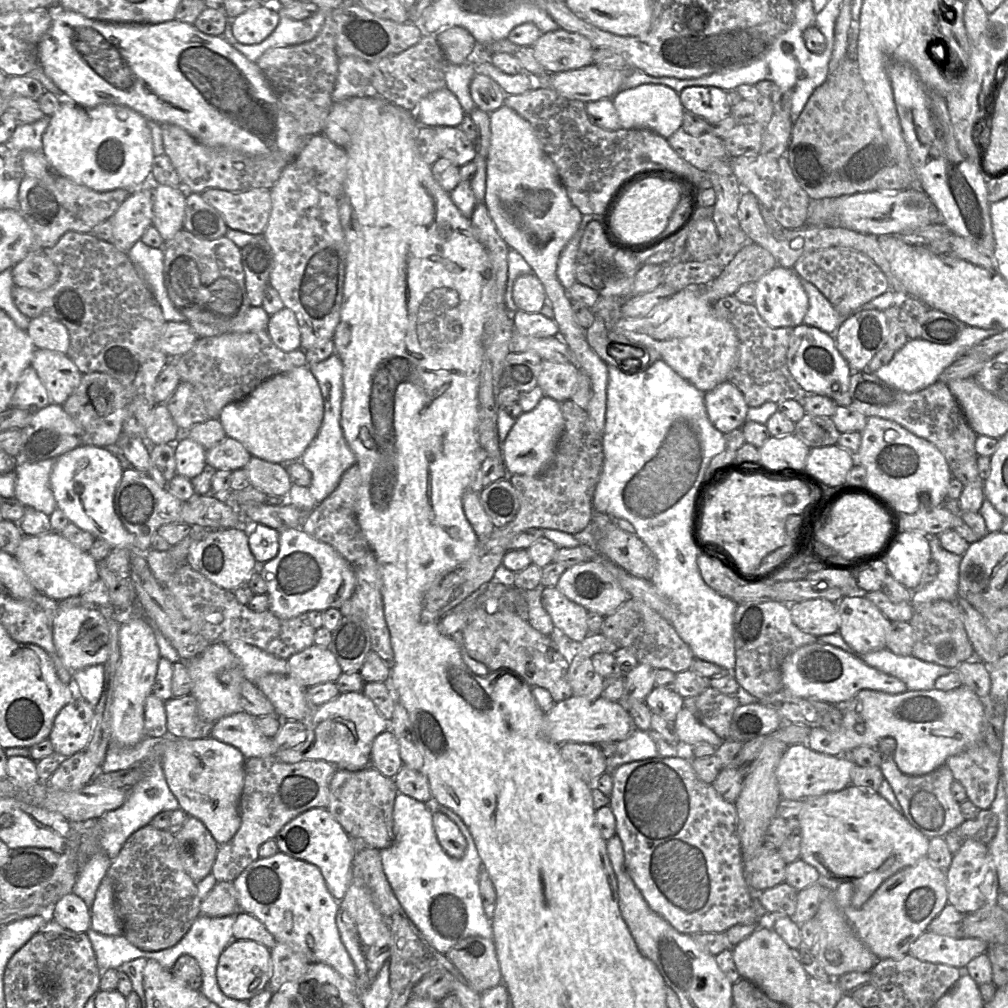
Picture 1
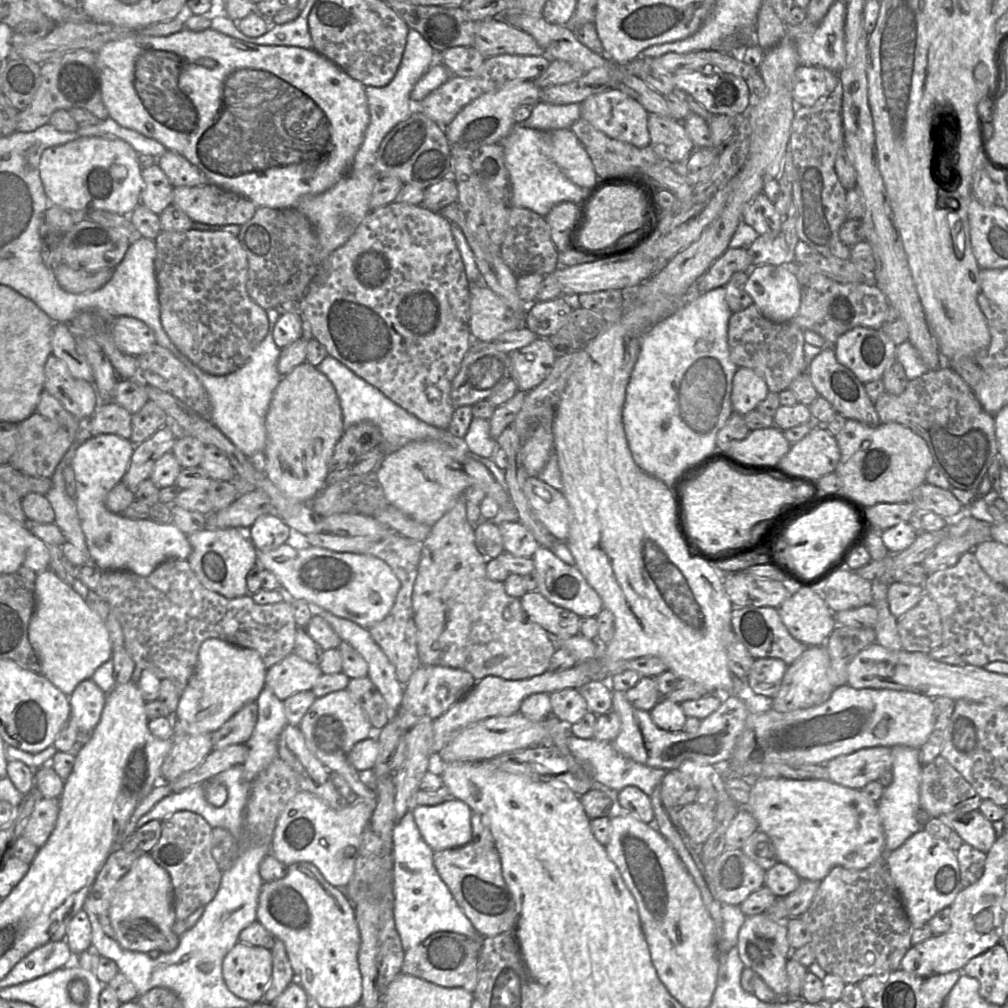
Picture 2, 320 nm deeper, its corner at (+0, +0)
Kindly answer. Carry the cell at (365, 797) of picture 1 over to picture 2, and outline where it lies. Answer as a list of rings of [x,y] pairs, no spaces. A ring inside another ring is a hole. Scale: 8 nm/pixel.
[[[471,841],[462,847],[435,851],[433,860],[442,880],[480,936],[512,932],[517,910],[503,878],[501,859],[495,846],[482,848]]]

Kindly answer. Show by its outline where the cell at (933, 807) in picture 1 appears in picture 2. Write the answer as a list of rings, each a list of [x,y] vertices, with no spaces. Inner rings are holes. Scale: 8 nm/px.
[[[978,810],[954,811],[942,814],[937,818],[955,831],[964,843],[985,854],[996,840],[992,822]]]

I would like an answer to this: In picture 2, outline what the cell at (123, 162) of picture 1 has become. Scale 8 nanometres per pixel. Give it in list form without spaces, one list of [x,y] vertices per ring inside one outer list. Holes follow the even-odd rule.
[[[81,137],[45,149],[39,163],[40,178],[49,202],[73,213],[76,223],[93,210],[123,215],[141,202],[144,188],[139,154],[115,137]]]

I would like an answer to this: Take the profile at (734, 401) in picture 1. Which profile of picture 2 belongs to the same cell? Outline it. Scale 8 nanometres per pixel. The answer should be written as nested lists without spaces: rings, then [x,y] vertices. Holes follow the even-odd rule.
[[[738,367],[731,391],[731,404],[735,413],[745,415],[756,409],[768,393],[765,380],[753,369]]]

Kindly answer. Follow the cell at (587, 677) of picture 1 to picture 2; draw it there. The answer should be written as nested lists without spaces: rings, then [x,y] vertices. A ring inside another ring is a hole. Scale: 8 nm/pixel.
[[[565,688],[549,696],[552,714],[568,726],[580,721],[589,712],[587,702],[578,689]]]

